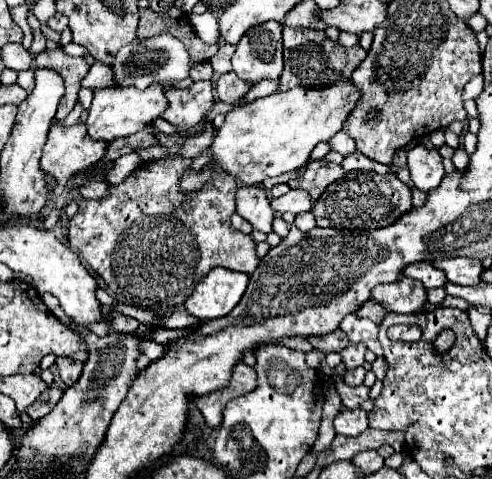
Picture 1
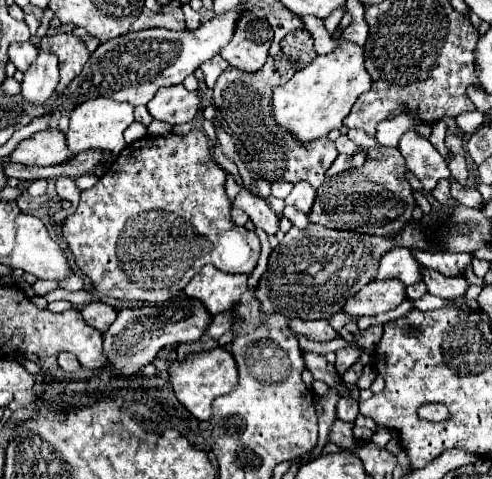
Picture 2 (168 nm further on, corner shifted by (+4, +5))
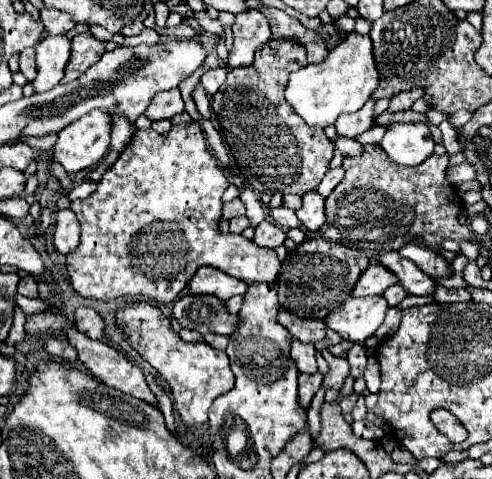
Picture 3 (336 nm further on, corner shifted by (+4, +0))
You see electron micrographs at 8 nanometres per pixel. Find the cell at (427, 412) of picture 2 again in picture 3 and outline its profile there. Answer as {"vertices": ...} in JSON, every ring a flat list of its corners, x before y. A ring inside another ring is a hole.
{"vertices":[[436,410,432,414,432,422,438,426,438,430,442,430,442,434,452,438,454,444,460,444,460,442,464,442,468,438,464,426,446,410]]}

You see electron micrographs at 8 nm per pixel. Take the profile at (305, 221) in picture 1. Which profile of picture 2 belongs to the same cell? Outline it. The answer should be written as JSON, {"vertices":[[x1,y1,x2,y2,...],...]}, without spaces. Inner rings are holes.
{"vertices":[[284,207,282,213,284,213,284,217,288,217,288,219,292,221,292,225,298,227,298,229,304,229,304,227,308,225,308,217,306,217,302,211,294,209,294,207]]}

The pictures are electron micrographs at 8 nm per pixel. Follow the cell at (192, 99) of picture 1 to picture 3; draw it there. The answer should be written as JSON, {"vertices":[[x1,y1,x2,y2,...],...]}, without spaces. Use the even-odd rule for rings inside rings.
{"vertices":[[174,88,174,90,170,90,170,92,158,92,158,94,150,100,144,116,150,118,152,122,164,120,164,118,170,120,174,114,180,114,182,110,184,110,184,102,182,102,180,90]]}

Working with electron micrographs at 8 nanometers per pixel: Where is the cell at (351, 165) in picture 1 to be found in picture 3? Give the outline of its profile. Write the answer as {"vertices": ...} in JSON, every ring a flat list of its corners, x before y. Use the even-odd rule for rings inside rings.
{"vertices":[[336,168,336,170,328,170,326,172,326,176,322,178,322,182,320,182,320,186,318,186,318,194,322,194,324,198,340,184,340,180,342,180,342,168]]}

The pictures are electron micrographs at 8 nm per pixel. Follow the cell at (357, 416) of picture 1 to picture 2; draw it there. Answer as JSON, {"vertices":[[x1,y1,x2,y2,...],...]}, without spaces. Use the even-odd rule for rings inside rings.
{"vertices":[[342,397,336,405,336,417,340,421,354,423,356,417,358,417,358,401,354,401,352,397]]}

